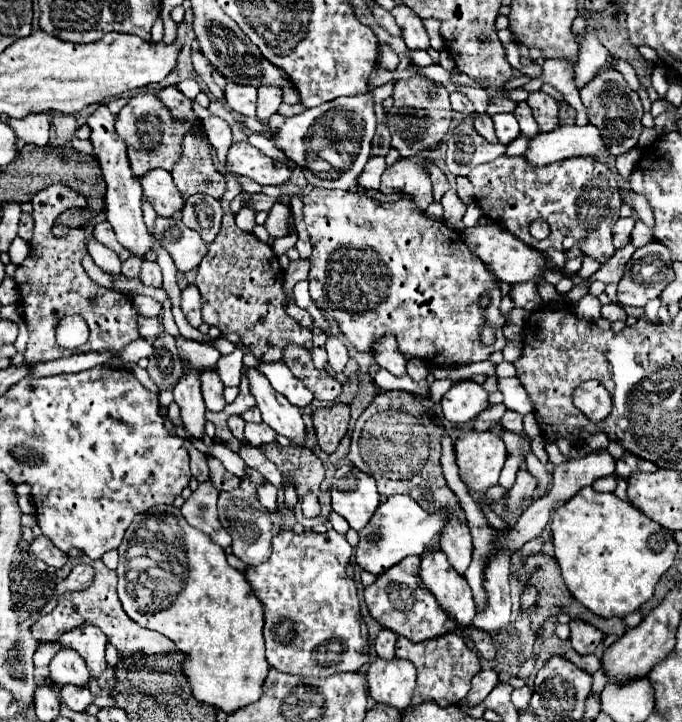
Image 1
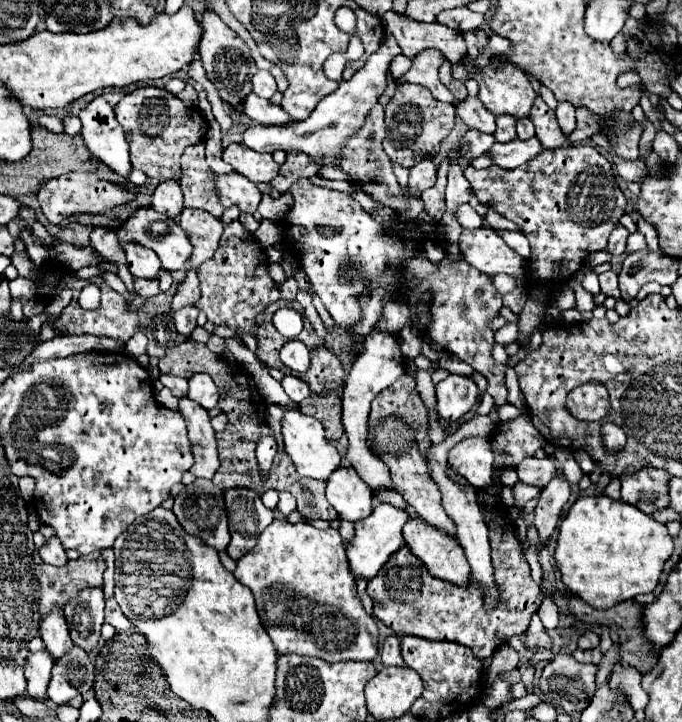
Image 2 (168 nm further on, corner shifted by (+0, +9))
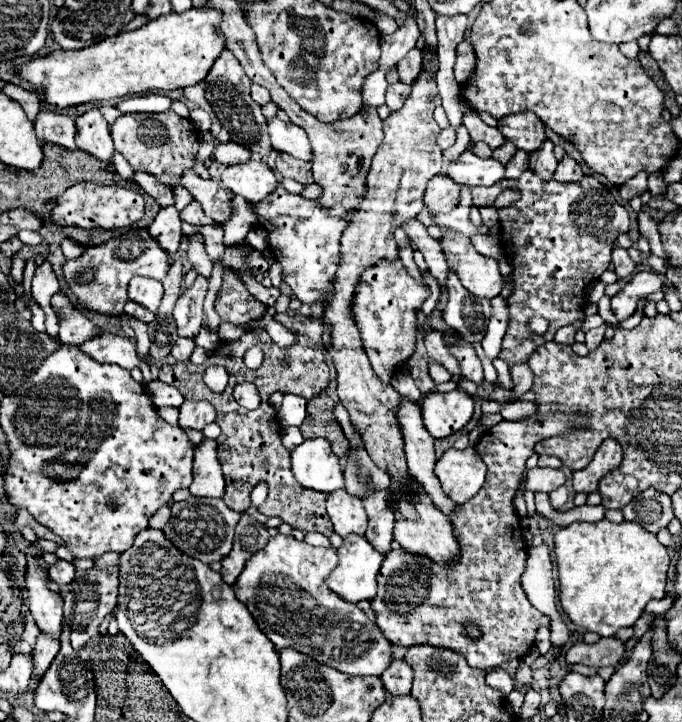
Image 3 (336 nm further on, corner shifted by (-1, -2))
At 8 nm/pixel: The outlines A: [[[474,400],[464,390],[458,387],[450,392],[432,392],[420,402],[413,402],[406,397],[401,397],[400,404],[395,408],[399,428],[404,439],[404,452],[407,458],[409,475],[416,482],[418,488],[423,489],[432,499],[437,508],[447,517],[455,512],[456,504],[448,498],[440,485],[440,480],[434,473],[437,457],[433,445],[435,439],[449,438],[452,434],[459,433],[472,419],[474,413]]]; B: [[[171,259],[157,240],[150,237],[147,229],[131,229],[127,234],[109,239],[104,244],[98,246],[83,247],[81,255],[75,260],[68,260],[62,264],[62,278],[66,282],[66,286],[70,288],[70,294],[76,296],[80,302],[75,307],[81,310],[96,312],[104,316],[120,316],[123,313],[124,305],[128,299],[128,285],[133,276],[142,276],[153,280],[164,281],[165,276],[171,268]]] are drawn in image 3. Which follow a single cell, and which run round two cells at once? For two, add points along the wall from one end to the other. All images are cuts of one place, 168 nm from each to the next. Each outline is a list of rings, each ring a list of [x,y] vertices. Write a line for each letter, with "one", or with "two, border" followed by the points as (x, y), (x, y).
A: two, border (419, 402), (423, 426), (434, 439)
B: one

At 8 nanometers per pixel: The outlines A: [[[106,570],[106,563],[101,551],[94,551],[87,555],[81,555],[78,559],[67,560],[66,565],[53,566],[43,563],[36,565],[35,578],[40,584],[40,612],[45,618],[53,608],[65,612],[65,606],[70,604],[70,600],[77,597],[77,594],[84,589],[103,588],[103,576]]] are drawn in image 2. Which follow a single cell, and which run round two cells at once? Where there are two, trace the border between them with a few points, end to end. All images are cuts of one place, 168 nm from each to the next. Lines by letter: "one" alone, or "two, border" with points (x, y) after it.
A: one

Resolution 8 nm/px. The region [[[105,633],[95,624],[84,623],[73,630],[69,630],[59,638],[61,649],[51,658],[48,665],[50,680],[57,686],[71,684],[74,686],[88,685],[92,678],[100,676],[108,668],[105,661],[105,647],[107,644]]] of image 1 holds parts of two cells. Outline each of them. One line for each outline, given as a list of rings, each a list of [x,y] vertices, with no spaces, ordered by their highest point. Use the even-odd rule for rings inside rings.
[[[84,623],[73,630],[69,630],[59,638],[59,644],[70,647],[83,658],[88,674],[95,678],[108,668],[105,661],[105,647],[107,644],[105,633],[95,624]]]
[[[61,646],[48,665],[50,680],[57,686],[71,684],[74,686],[88,685],[92,676],[88,674],[83,658],[73,648]]]

